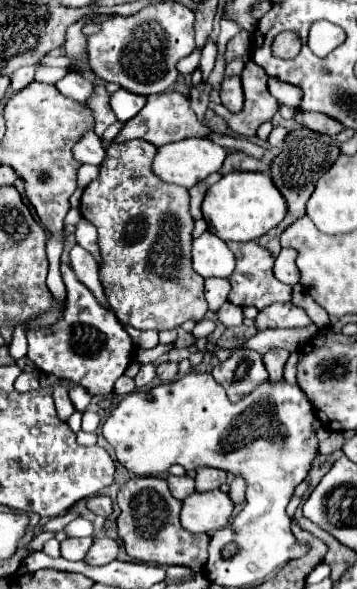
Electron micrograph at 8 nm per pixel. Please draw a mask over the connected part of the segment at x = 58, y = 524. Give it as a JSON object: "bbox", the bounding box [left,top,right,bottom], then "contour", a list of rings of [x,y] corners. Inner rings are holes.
{"bbox":[42,512,78,532],"contour":[[[68,512],[65,515],[59,515],[58,517],[54,517],[48,520],[43,526],[42,530],[44,532],[51,531],[51,532],[57,532],[61,531],[65,528],[65,526],[70,523],[73,519],[75,519],[78,516],[75,512]]]}

